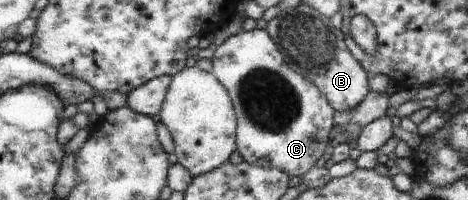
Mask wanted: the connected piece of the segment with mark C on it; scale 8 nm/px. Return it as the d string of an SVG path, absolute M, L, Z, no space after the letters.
M257 28L241 31L228 38L215 49L211 61L213 65L211 72L227 91L230 91L235 104L234 108L238 115L236 144L243 161L262 164L263 167L267 165L276 167L291 177L301 176L309 171L315 165L315 161L325 153L329 145L329 131L334 126L332 122L334 109L327 103L317 86L306 76L302 76L299 70L292 69L271 36L267 35L265 30Z

